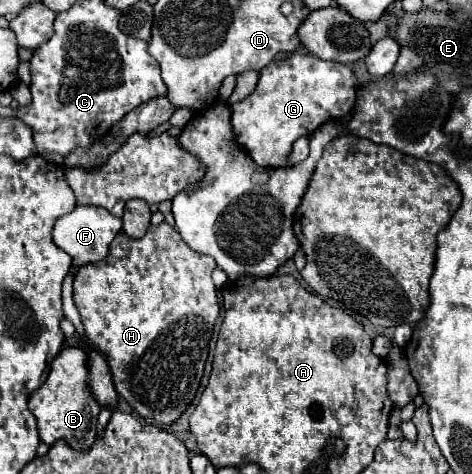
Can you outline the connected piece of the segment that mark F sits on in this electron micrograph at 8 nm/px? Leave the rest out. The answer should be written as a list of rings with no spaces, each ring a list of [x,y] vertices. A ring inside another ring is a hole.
[[[77,206],[67,216],[59,216],[55,220],[51,236],[55,240],[55,246],[59,246],[63,252],[67,252],[71,256],[73,268],[77,272],[81,266],[101,262],[107,256],[109,244],[119,234],[119,230],[121,230],[121,218],[111,216],[105,208],[99,208],[99,206]]]

